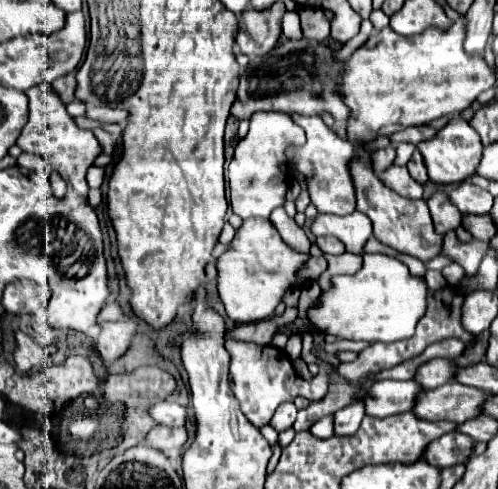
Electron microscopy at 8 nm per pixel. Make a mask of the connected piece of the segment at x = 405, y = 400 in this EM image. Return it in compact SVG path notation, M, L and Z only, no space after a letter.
M378 380L370 388L370 398L364 398L366 414L386 418L390 414L402 414L406 410L412 410L420 392L422 388L416 380Z

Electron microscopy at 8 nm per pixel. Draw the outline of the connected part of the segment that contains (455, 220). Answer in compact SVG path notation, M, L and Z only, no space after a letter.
M436 192L434 196L430 196L426 200L432 220L434 220L434 228L438 230L438 234L446 234L452 228L458 228L462 222L462 214L460 210L450 202L446 192Z

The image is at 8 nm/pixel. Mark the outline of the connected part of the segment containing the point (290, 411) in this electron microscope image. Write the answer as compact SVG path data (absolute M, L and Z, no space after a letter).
M284 402L282 406L278 406L278 410L276 410L276 414L274 414L274 418L272 418L272 426L278 430L278 432L282 432L282 430L286 430L286 428L290 428L292 424L294 424L294 420L296 420L296 406L294 406L294 402Z

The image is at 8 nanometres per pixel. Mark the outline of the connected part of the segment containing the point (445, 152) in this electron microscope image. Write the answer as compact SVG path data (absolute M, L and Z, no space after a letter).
M452 116L448 120L448 124L436 132L434 138L430 138L426 142L420 142L418 150L424 158L430 180L438 182L438 184L464 182L466 178L470 178L476 172L476 166L482 158L482 142L476 134L476 130L468 124L468 120L464 120L460 116L458 118Z

